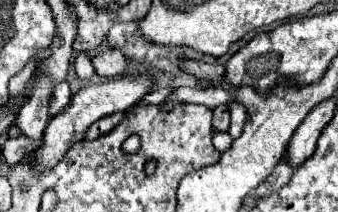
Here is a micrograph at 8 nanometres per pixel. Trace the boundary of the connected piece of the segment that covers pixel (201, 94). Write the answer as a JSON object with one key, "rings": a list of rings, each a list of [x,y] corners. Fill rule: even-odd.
{"rings":[[[176,88],[164,102],[162,108],[170,110],[176,102],[192,102],[192,104],[204,104],[208,108],[216,108],[220,104],[232,102],[234,98],[226,94],[224,90],[214,90],[214,88]]]}

